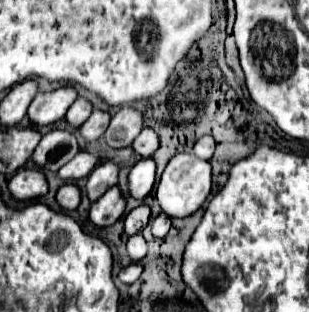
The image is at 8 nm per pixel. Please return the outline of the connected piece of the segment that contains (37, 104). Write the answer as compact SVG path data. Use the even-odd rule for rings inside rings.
M58 88L46 94L36 94L28 108L30 124L34 128L42 128L62 120L76 98L78 98L76 88Z

